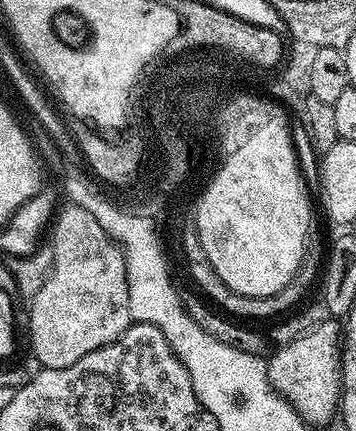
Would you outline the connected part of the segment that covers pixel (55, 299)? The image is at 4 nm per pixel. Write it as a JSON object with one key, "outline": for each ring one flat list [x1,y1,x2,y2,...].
{"outline":[[82,205,60,208,50,230,53,271,45,287,30,298,31,349,40,366,60,369,85,359,93,351,112,345,132,325,129,311,127,264,118,241]]}

